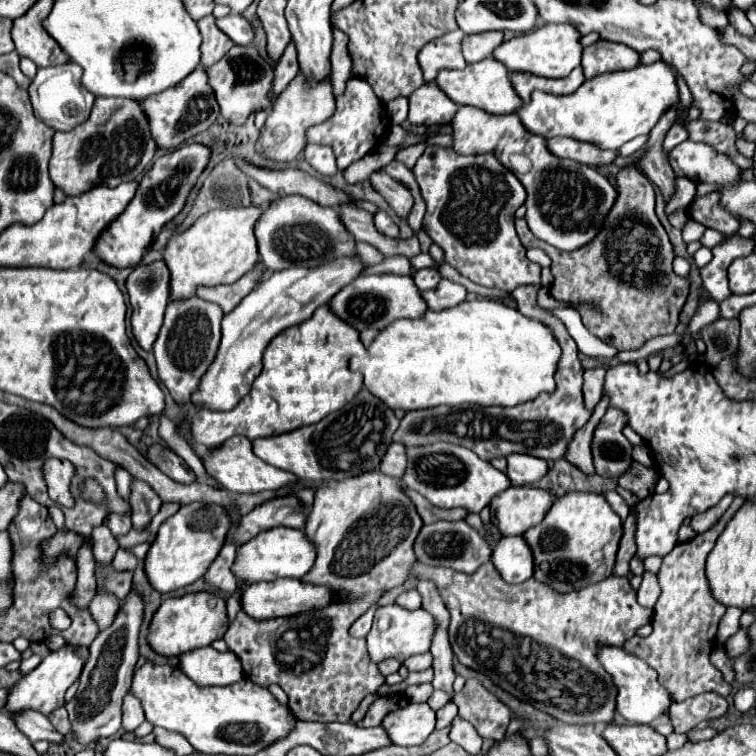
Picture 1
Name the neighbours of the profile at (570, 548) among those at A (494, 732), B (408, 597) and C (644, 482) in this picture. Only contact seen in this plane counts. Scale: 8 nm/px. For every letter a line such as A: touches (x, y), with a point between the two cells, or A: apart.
A: apart
B: apart
C: apart

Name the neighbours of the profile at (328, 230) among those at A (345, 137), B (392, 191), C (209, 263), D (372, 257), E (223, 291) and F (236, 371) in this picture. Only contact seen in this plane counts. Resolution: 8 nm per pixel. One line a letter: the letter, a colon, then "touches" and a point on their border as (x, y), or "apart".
A: apart
B: apart
C: touches (255, 234)
D: touches (357, 250)
E: touches (265, 265)
F: touches (314, 266)

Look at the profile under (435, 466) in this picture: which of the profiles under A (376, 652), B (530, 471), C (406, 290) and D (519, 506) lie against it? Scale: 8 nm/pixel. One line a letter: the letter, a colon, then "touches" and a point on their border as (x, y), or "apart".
A: apart
B: touches (508, 478)
C: apart
D: touches (497, 494)

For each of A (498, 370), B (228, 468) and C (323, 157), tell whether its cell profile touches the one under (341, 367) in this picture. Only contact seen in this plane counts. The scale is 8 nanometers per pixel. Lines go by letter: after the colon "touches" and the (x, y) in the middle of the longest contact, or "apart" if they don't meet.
A: touches (356, 371)
B: touches (228, 439)
C: apart

